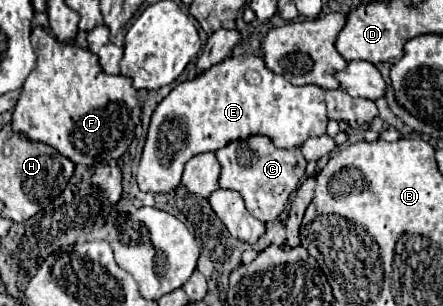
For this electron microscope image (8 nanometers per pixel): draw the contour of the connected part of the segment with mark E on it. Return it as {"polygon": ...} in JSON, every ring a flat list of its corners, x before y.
{"polygon":[[241,55,241,57,229,57,213,65,203,75,189,79,185,83,179,83,155,109,151,117,151,125,149,125,147,143,143,147,143,157,137,169,139,189,145,193,169,193,181,183,183,167,193,155,217,151,231,141,245,139,255,133,271,137,271,141,277,147,285,147,285,149,301,147,309,137,325,133,325,125,329,119,325,115,323,93,325,91,317,85,305,85,305,87,291,85,285,77,269,71,261,57]]}

